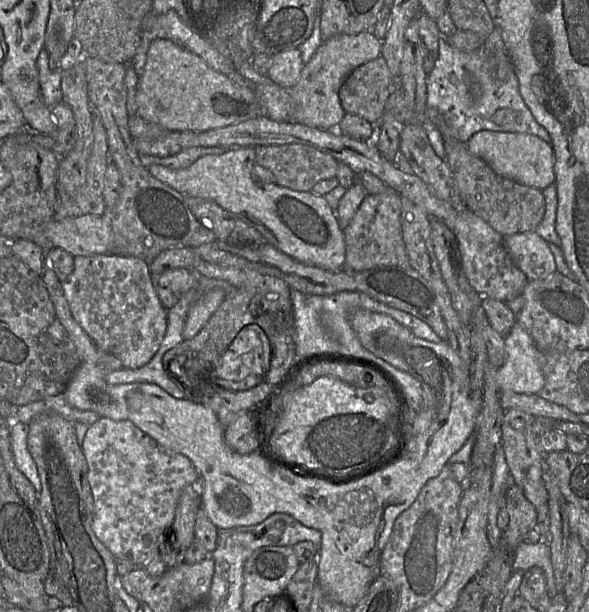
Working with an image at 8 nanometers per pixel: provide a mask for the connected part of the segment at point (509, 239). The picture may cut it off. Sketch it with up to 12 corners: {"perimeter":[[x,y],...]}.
{"perimeter":[[535,232],[502,237],[528,280],[557,271],[548,243]]}

